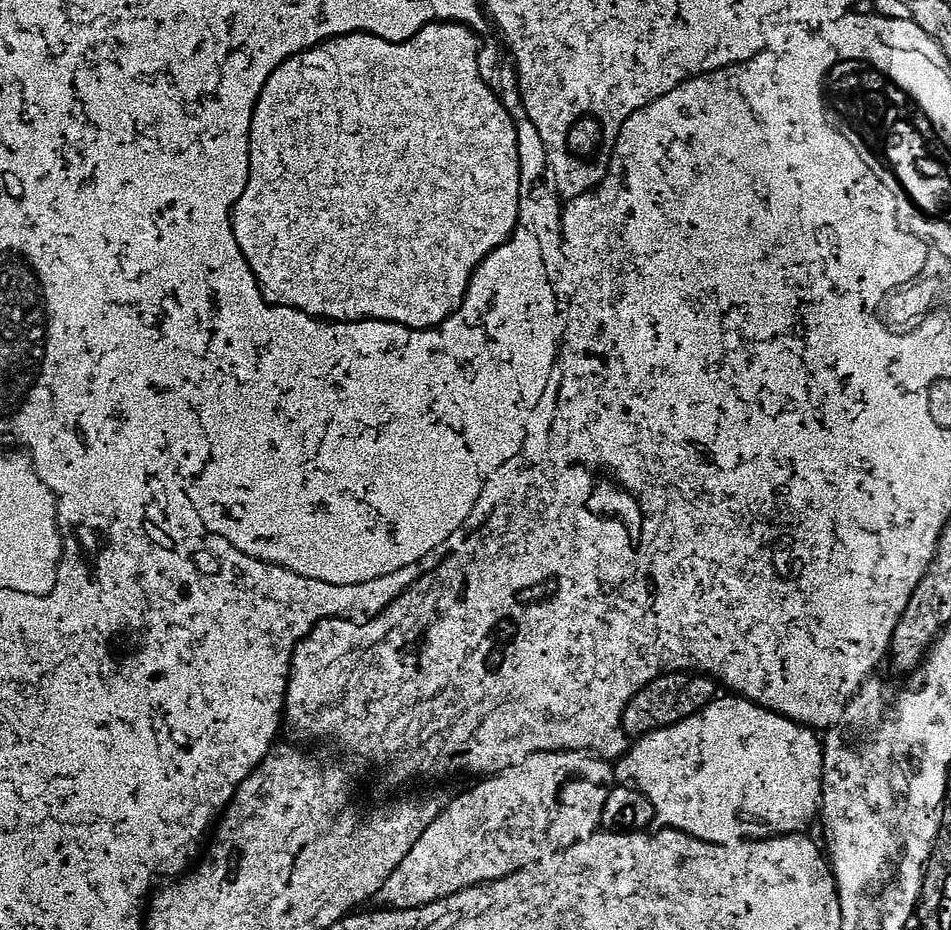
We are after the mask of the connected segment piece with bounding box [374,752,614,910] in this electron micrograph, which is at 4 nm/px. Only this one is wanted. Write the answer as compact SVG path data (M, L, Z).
M539 752L530 758L526 758L518 766L508 768L505 772L490 776L479 781L480 784L473 792L464 792L456 801L449 803L441 812L440 817L434 822L430 822L430 826L425 828L424 832L418 838L418 842L414 842L414 846L410 850L410 854L406 854L406 858L402 858L402 862L398 866L398 870L394 870L394 874L390 874L390 878L386 878L386 886L382 886L382 890L378 890L378 894L374 898L377 905L383 906L388 910L399 910L401 908L421 908L427 904L433 904L436 900L445 900L448 896L458 894L463 888L474 888L477 884L491 884L493 880L505 880L506 877L512 876L516 872L520 872L523 868L530 868L541 864L546 858L550 858L559 852L565 852L570 846L574 846L580 840L585 840L588 836L593 836L600 828L600 819L602 818L602 810L608 805L612 788L612 776L614 780L614 768L612 768L607 759L601 758L591 752Z

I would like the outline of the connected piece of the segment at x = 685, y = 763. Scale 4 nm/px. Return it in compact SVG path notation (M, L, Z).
M724 694L721 700L713 699L704 707L692 713L685 720L677 720L667 726L660 726L657 732L644 736L640 741L629 747L626 755L619 761L618 776L624 780L633 780L635 787L647 796L654 806L661 807L661 815L668 824L680 824L680 828L688 828L688 832L696 832L706 842L711 844L735 844L738 840L771 840L773 836L791 836L805 831L804 828L812 819L820 815L820 797L822 794L822 770L824 760L824 745L821 737L804 724L794 722L776 712L758 706L752 700L745 700L739 694Z

